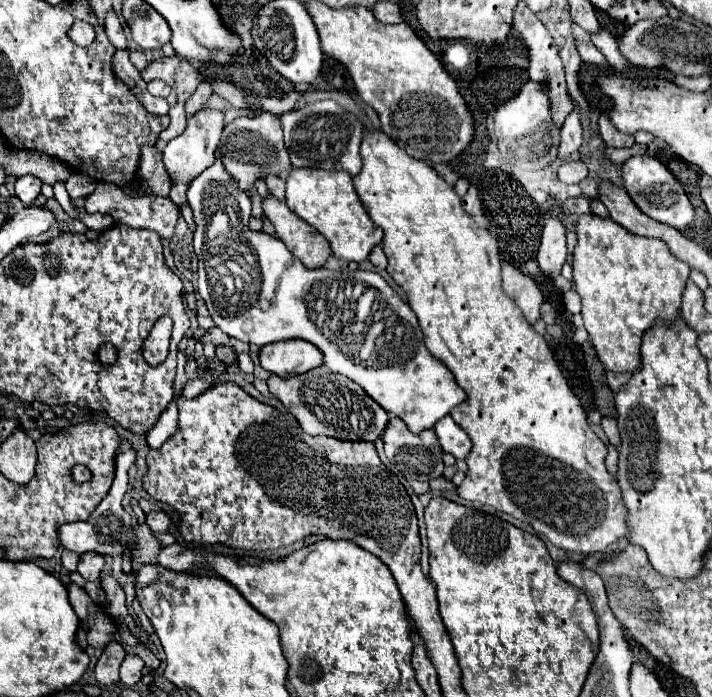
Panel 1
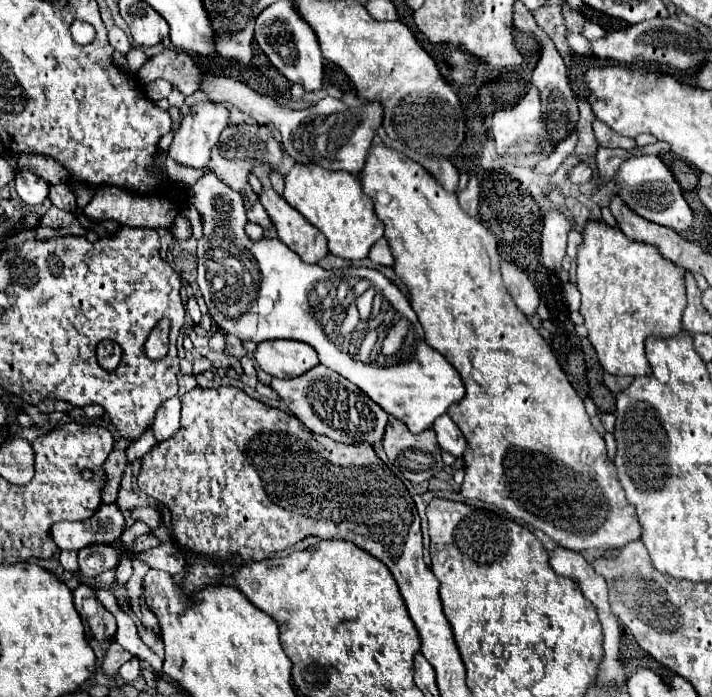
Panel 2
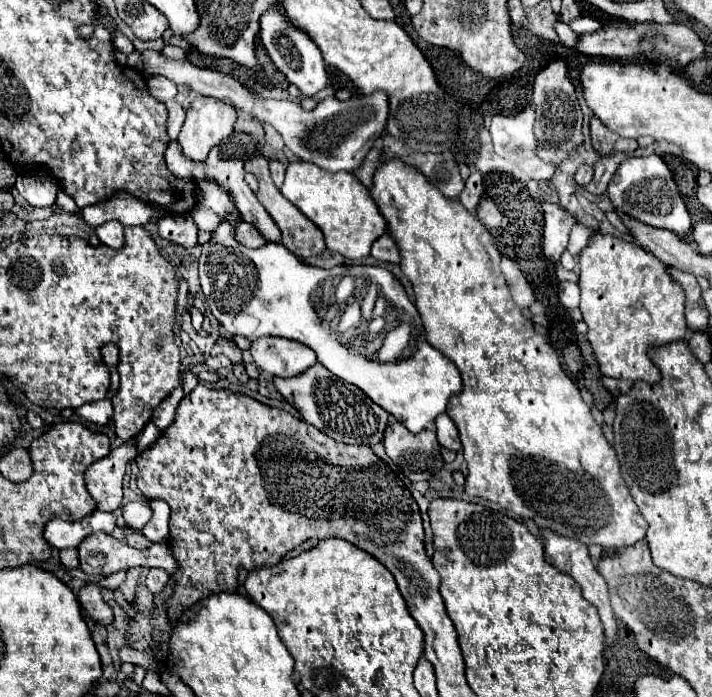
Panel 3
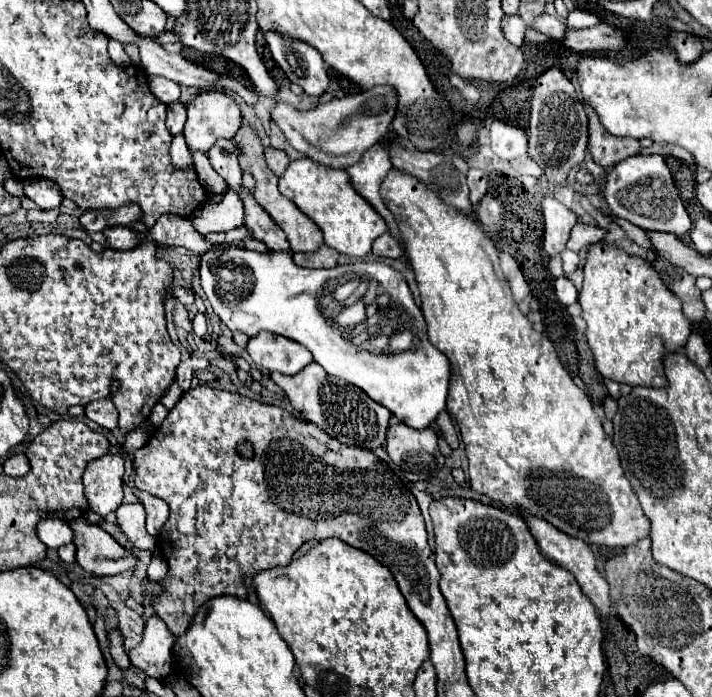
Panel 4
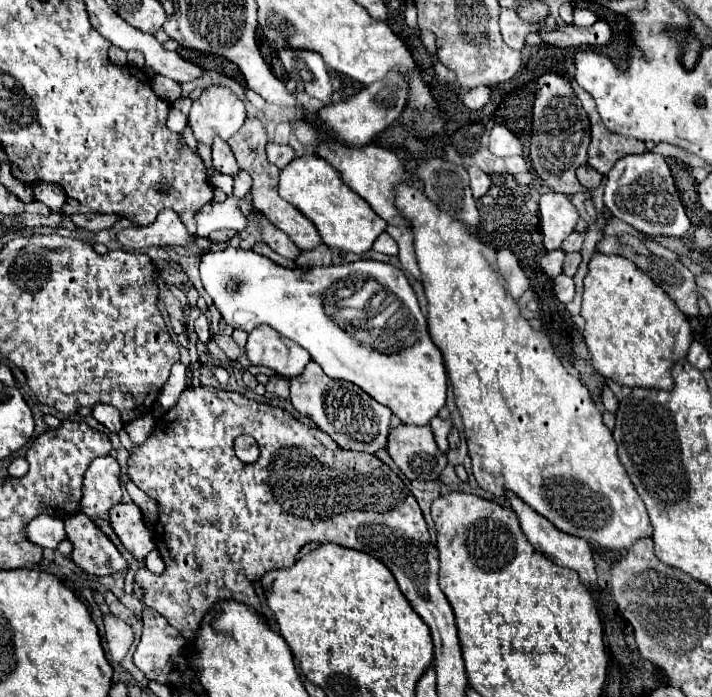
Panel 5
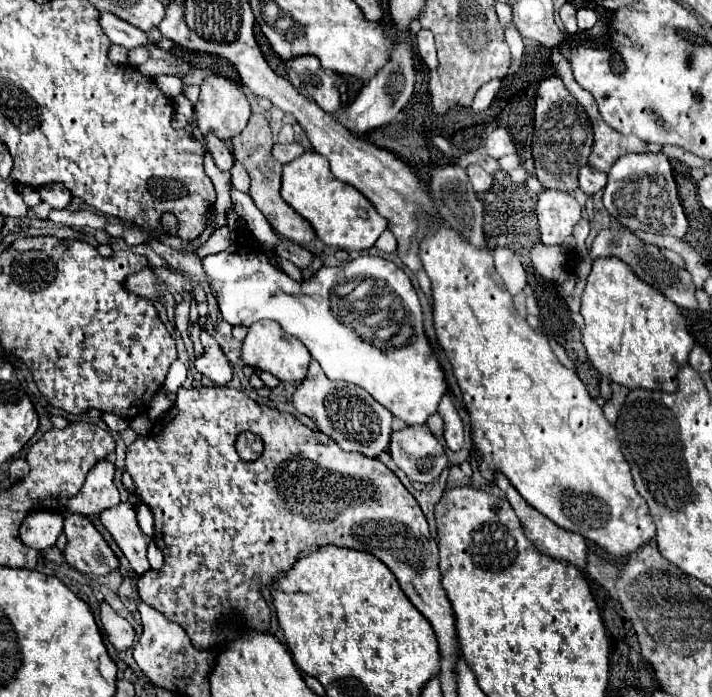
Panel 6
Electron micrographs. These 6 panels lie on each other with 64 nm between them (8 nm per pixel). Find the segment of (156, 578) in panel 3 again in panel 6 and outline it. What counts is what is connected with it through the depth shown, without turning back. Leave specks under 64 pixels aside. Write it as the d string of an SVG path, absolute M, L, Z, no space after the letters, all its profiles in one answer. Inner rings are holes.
M151 541L147 550L147 558L150 564L150 568L154 568L154 570L158 570L158 568L162 568L164 563L164 555L162 550L156 546L154 541Z

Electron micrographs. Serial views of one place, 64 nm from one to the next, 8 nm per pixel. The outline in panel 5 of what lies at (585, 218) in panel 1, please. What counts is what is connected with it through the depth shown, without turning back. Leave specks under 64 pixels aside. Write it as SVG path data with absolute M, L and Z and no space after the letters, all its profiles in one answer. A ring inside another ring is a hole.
M594 252L588 262L588 274L584 278L584 296L582 296L582 318L586 320L584 340L592 356L592 366L604 376L618 384L636 388L660 388L672 390L674 382L670 376L670 368L676 360L684 358L688 346L692 342L692 330L688 318L678 310L674 300L646 276L632 260L622 256L608 256L602 252Z

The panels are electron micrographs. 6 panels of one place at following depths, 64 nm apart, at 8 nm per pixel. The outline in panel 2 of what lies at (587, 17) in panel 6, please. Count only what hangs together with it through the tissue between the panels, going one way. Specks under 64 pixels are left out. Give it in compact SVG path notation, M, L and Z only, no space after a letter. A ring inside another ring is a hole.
M588 22L588 24L584 24L584 32L582 32L590 42L594 42L594 40L600 40L602 36L606 36L606 32L598 26L598 24L592 24L592 22Z

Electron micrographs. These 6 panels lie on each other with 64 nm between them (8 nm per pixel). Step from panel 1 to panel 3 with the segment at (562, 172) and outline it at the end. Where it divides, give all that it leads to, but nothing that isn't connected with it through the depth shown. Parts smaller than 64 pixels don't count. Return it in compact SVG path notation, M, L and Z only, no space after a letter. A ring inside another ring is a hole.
M582 164L582 166L576 170L574 180L576 180L576 184L586 186L586 184L592 180L592 176L594 176L594 168L592 168L592 166L588 166L588 164Z

